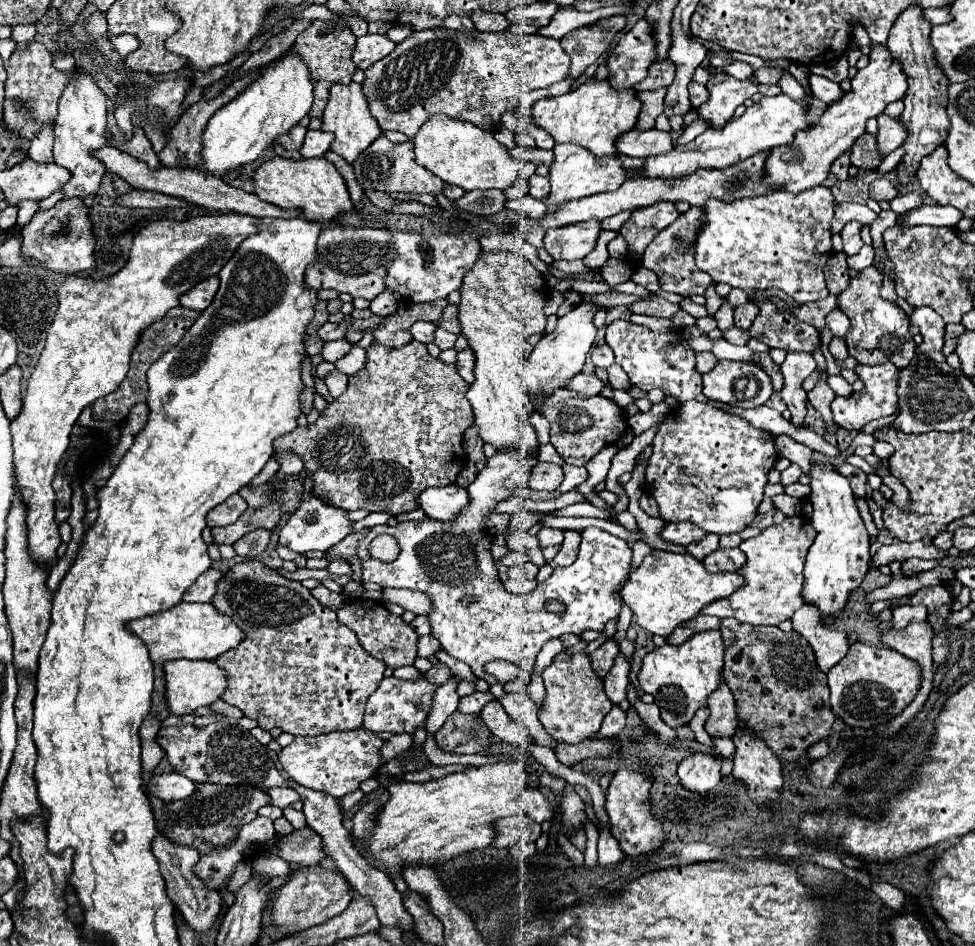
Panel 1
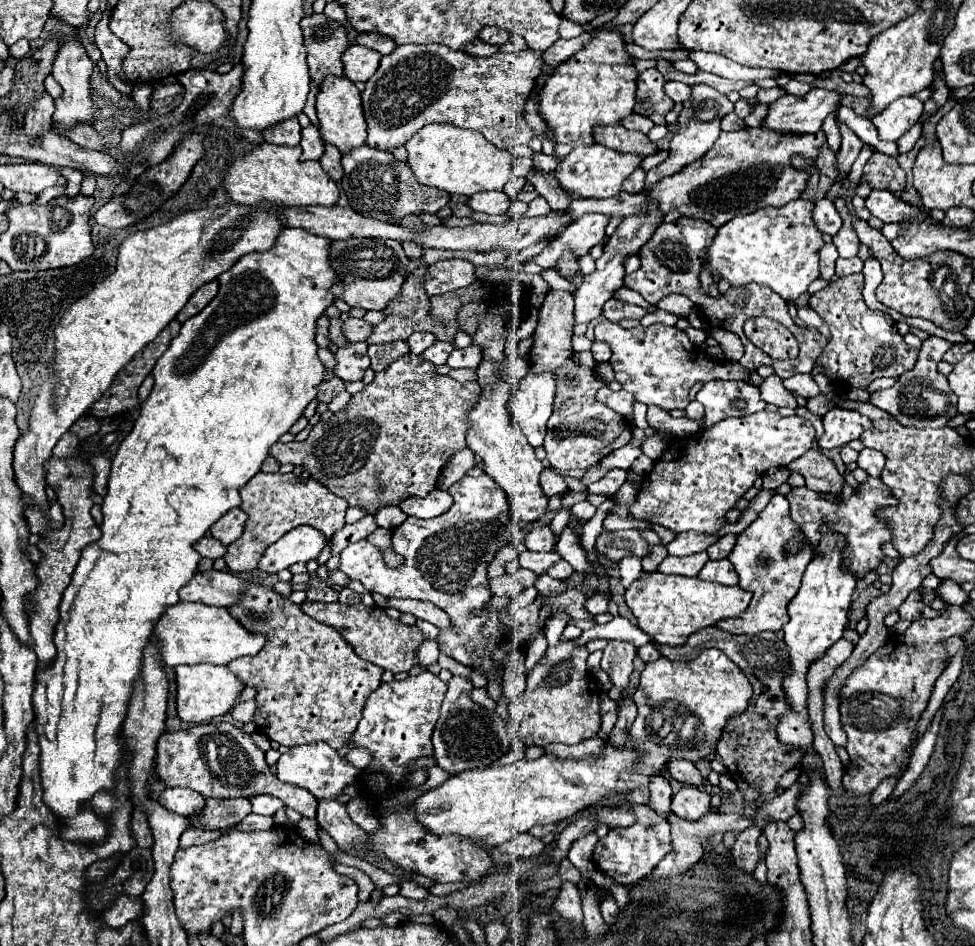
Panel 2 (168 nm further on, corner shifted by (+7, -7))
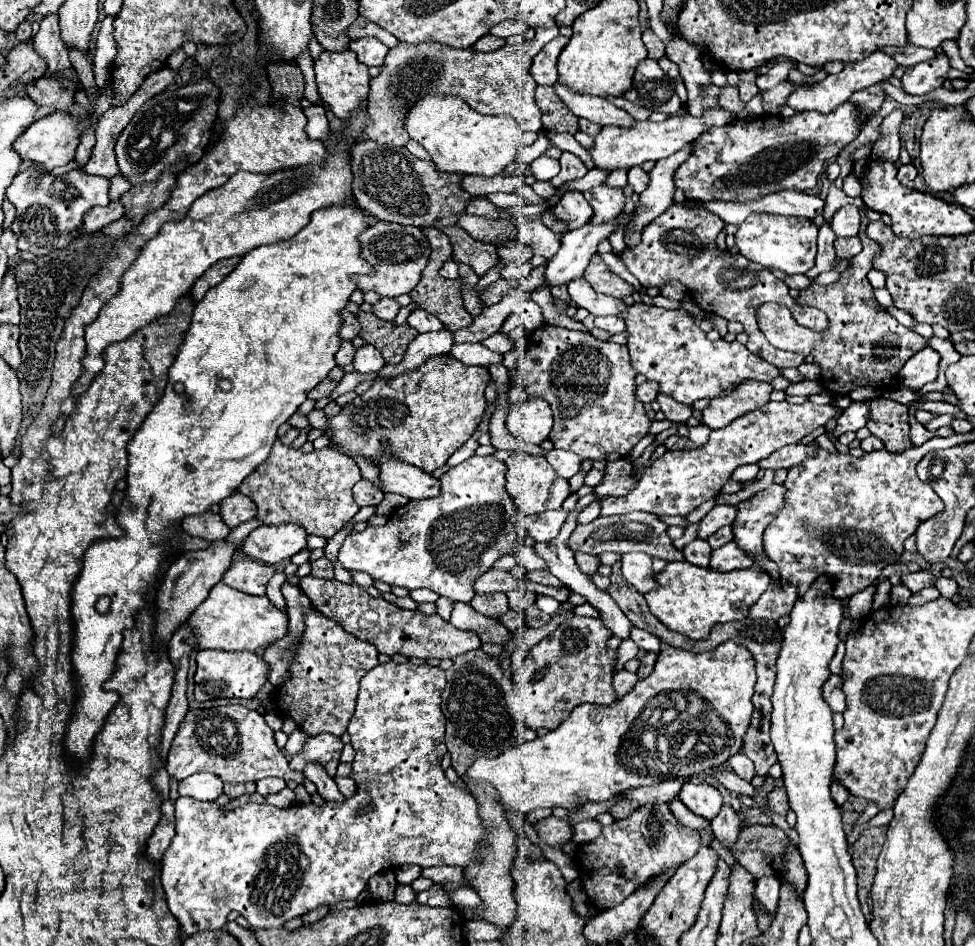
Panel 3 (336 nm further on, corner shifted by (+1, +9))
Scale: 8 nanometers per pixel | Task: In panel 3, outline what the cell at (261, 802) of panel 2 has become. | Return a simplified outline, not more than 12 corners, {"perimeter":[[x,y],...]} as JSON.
{"perimeter":[[280,778],[256,782],[258,794],[268,796],[286,788]]}

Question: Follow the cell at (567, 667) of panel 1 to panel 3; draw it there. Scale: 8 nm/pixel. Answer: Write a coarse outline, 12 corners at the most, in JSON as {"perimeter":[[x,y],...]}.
{"perimeter":[[574,616],[514,674],[512,716],[554,730],[612,704],[616,650]]}

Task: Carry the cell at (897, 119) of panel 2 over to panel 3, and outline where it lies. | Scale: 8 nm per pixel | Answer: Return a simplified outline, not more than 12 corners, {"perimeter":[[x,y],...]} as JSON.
{"perimeter":[[944,52],[904,68],[904,92],[928,94],[944,84],[950,60]]}

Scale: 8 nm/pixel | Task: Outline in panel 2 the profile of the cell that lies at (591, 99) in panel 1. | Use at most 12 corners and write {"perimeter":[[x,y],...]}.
{"perimeter":[[620,32],[544,84],[538,112],[558,144],[634,114],[634,60]]}

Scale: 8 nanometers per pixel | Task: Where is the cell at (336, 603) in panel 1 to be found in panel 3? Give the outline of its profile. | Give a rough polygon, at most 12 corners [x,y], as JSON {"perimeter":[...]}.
{"perimeter":[[328,558],[310,562],[312,576],[334,578]]}

